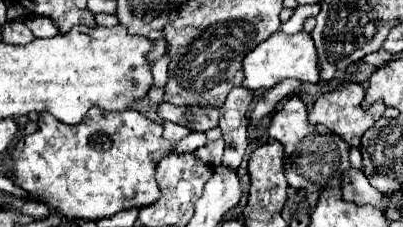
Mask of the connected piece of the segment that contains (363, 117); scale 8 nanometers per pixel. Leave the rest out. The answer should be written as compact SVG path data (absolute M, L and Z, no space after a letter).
M357 82L343 84L343 86L339 86L337 90L333 90L333 92L321 96L321 98L313 104L313 108L309 110L309 122L311 122L311 124L323 124L323 126L327 126L331 132L339 134L345 142L349 142L351 146L359 148L359 144L361 144L359 140L361 140L363 132L365 132L369 126L373 126L373 124L383 116L383 112L385 112L383 100L377 100L371 108L363 110L363 108L361 108L363 96L365 96L365 90L363 90L361 84L357 84Z

